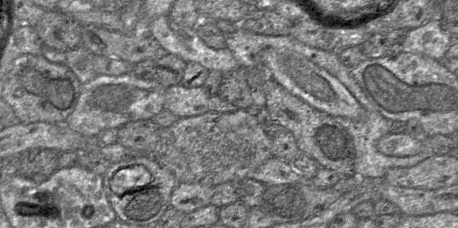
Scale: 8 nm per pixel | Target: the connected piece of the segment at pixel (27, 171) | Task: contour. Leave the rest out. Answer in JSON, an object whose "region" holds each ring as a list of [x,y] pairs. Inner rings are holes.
{"region":[[[30,148],[19,153],[18,174],[37,183],[48,179],[59,167],[59,152],[47,148]]]}

